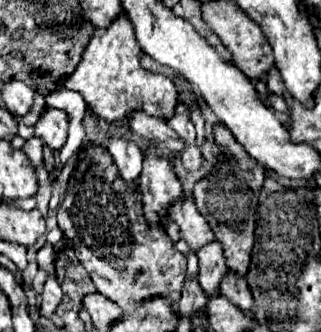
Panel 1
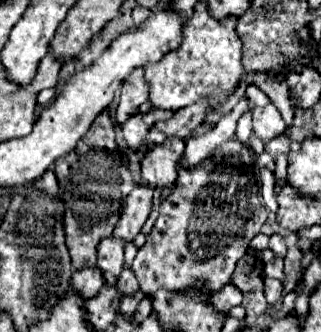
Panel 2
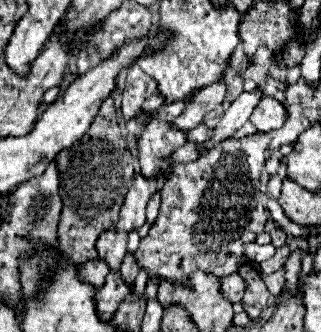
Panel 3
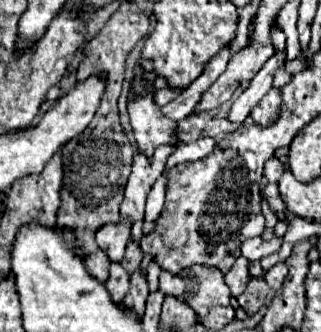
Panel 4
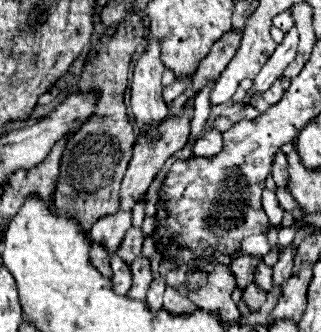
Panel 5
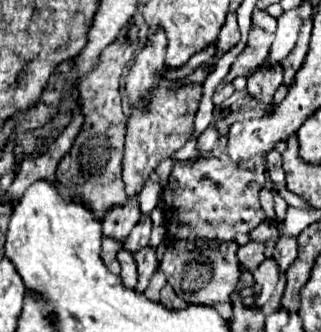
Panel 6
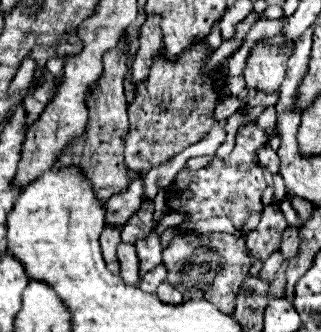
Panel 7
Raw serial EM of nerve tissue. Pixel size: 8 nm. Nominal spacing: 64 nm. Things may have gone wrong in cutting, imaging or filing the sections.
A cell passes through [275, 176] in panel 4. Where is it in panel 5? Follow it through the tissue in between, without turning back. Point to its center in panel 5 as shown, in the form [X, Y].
[280, 173]

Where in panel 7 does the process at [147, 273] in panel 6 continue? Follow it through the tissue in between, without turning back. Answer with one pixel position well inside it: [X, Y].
[150, 256]

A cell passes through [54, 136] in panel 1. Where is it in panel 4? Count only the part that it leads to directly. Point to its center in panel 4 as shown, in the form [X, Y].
[267, 111]

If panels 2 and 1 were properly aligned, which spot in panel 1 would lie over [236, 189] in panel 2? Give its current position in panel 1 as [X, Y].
[80, 191]

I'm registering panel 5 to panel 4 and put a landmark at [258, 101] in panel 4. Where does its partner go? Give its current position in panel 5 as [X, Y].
[261, 99]

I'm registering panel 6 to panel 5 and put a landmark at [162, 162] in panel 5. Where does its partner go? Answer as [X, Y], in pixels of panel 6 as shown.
[161, 161]

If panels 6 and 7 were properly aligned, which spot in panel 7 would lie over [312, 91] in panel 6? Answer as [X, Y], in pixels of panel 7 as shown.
[310, 94]

